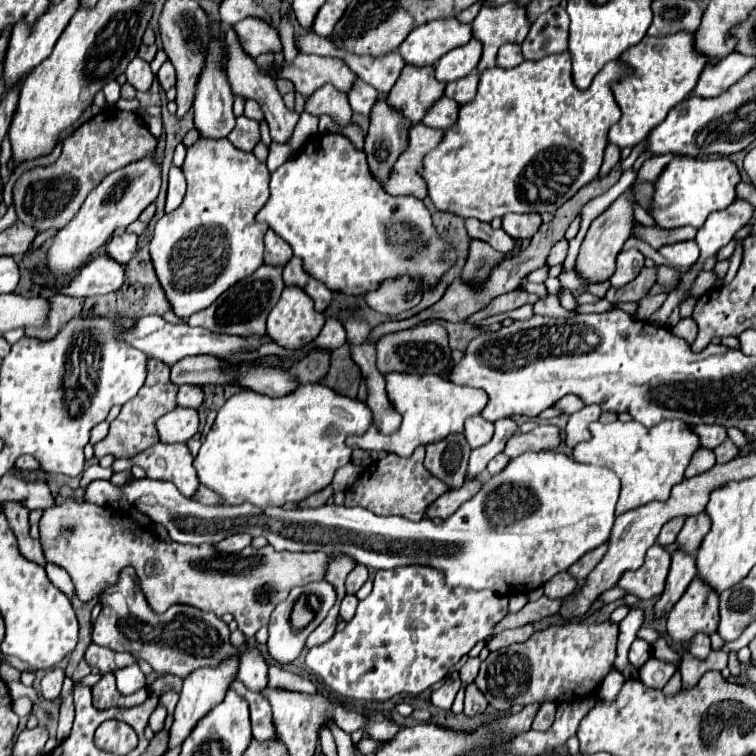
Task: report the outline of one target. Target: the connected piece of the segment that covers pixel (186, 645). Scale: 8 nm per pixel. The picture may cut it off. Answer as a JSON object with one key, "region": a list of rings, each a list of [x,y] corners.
{"region":[[[133,568],[121,572],[119,582],[101,596],[101,604],[101,614],[93,624],[93,642],[115,652],[129,652],[143,658],[155,672],[169,672],[185,678],[195,668],[217,666],[237,650],[229,644],[227,624],[211,612],[193,606],[171,606],[167,612],[155,614],[139,588]]]}

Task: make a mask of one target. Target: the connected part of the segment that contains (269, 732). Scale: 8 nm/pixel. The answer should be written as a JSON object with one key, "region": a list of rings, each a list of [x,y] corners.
{"region":[[[235,680],[231,684],[231,688],[249,702],[253,738],[255,740],[279,740],[275,734],[275,726],[273,726],[273,718],[271,718],[271,704],[267,702],[267,696],[247,690],[239,680]]]}

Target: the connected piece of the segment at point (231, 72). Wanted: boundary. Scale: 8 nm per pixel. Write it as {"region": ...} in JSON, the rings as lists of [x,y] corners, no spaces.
{"region":[[[225,30],[225,38],[227,38],[227,44],[229,44],[229,64],[227,64],[227,78],[229,78],[229,84],[231,84],[231,90],[233,94],[237,96],[243,96],[243,98],[251,98],[251,100],[257,100],[263,114],[265,114],[265,120],[269,124],[269,134],[271,134],[271,140],[277,142],[277,144],[287,144],[291,140],[291,134],[293,134],[293,128],[299,120],[299,114],[289,110],[285,104],[283,104],[283,98],[281,94],[277,92],[275,88],[275,82],[271,78],[267,78],[265,74],[259,72],[255,60],[251,56],[247,56],[241,46],[239,46],[239,40],[235,36],[233,30]]]}

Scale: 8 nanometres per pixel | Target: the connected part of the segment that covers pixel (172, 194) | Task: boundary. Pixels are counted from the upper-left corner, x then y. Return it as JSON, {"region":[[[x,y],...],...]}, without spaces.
{"region":[[[171,166],[165,212],[173,212],[175,208],[179,208],[179,204],[183,202],[183,196],[185,196],[185,178],[183,178],[183,172],[181,172],[181,168]]]}

